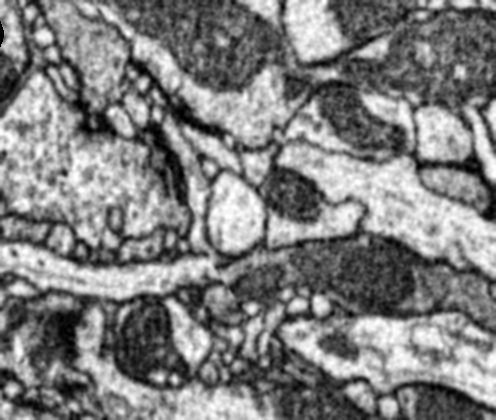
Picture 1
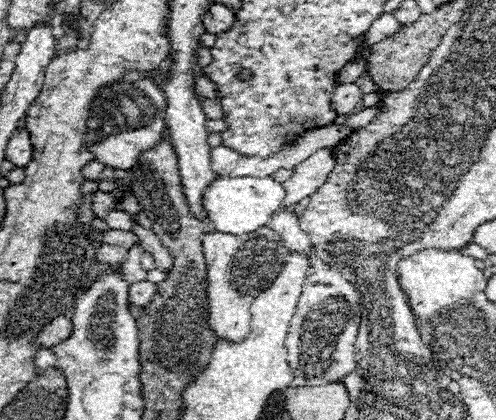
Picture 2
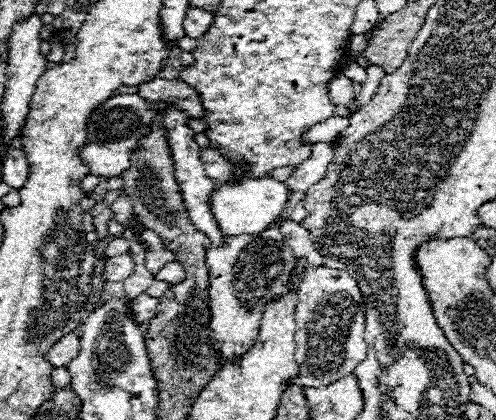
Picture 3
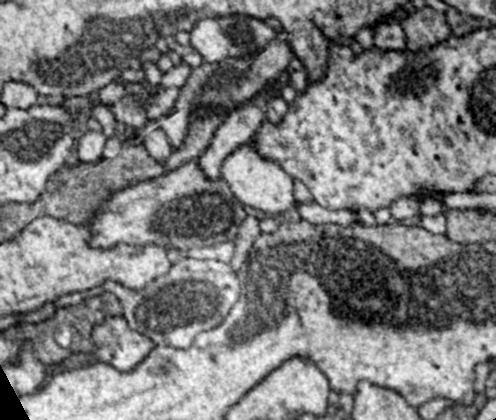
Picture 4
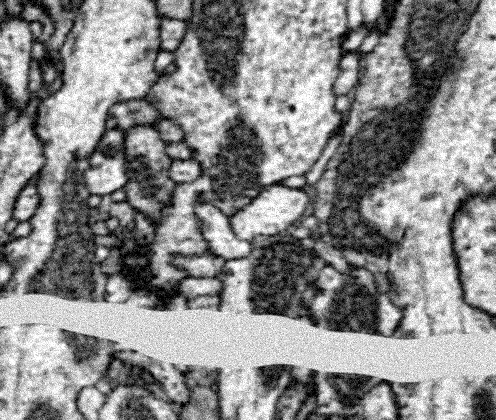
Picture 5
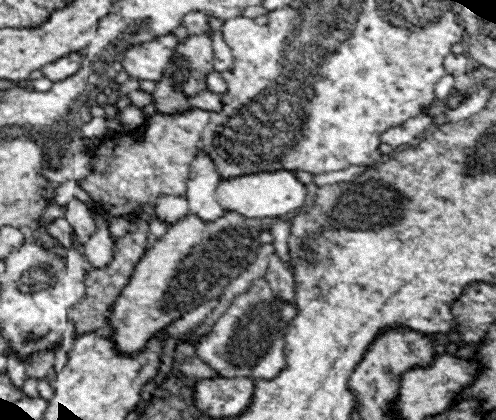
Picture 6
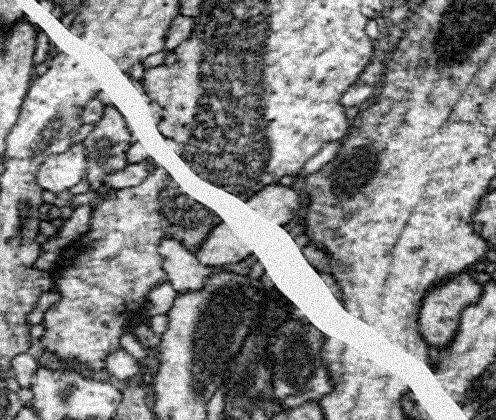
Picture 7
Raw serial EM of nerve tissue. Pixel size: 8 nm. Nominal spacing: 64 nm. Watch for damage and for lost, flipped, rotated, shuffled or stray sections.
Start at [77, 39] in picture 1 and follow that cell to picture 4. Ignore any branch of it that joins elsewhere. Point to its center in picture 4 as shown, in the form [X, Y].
[471, 225]

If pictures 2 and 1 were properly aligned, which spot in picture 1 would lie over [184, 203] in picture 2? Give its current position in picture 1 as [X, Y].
[236, 266]

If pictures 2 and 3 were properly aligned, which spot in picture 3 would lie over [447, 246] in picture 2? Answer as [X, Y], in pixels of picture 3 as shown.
[449, 229]

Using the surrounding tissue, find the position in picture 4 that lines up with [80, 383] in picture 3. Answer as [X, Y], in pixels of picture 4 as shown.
[0, 126]

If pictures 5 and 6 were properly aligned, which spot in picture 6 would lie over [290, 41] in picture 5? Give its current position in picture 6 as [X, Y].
[373, 73]

